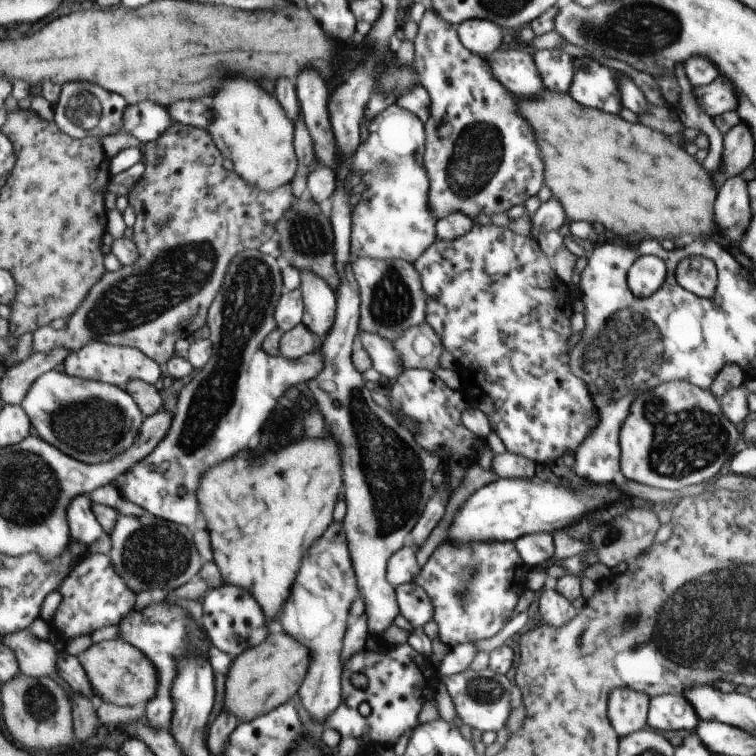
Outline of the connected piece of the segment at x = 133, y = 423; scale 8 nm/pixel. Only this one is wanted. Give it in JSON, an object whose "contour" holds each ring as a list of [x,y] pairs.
{"contour":[[[58,370],[37,378],[21,404],[40,438],[64,454],[91,465],[109,462],[125,454],[140,438],[147,419],[127,389],[73,377]]]}

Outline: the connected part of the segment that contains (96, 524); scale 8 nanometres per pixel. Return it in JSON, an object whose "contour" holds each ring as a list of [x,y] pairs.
{"contour":[[[77,496],[68,510],[68,520],[72,539],[89,547],[101,538],[105,528],[93,513],[93,503],[89,496]]]}

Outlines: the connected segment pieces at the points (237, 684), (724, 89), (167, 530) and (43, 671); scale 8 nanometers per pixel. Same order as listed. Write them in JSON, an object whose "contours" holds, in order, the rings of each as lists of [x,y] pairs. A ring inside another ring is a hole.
{"contours":[[[[277,632],[268,634],[263,644],[259,642],[259,646],[239,654],[231,662],[225,676],[223,712],[241,720],[253,720],[291,701],[301,684],[301,678],[308,674],[311,658],[307,652],[309,648],[303,648],[297,642],[289,642],[289,633]]],[[[720,74],[716,80],[704,87],[691,87],[691,92],[693,92],[699,108],[711,119],[725,112],[735,111],[740,103],[740,98],[733,89],[732,81]]],[[[148,512],[137,517],[118,515],[117,524],[109,534],[111,549],[108,555],[116,572],[133,592],[162,589],[171,593],[201,573],[205,562],[193,540],[194,529],[162,520]]],[[[31,628],[5,636],[1,641],[17,652],[23,674],[33,678],[49,676],[60,680],[57,666],[60,650],[56,650],[48,640],[38,639]]]]}

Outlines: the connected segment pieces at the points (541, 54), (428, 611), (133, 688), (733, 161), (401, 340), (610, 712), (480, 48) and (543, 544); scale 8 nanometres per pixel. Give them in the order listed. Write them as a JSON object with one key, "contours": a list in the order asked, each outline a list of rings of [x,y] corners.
{"contours":[[[[559,49],[537,50],[532,57],[544,89],[555,94],[568,94],[573,78],[574,59]]],[[[412,581],[397,586],[397,604],[400,605],[401,616],[409,623],[412,629],[423,628],[423,625],[433,620],[433,604],[425,590]]],[[[123,638],[91,645],[86,651],[79,653],[78,658],[85,666],[93,690],[105,702],[121,707],[141,705],[155,699],[157,690],[160,690],[160,669],[157,664],[153,664],[151,657]]],[[[739,122],[733,128],[729,128],[722,136],[722,148],[719,172],[715,170],[711,173],[711,179],[716,186],[731,176],[741,174],[747,166],[752,166],[754,143],[749,126]]],[[[425,323],[401,332],[401,336],[391,340],[391,348],[399,356],[403,371],[424,369],[432,372],[438,368],[439,356],[444,352],[439,334]]],[[[628,687],[617,688],[611,692],[611,695],[608,697],[607,716],[618,738],[623,738],[631,735],[633,732],[641,731],[647,726],[648,704],[650,702],[651,698],[647,695],[637,690],[629,689]]],[[[467,20],[455,28],[461,45],[479,57],[488,57],[501,44],[501,28],[492,21]]],[[[532,533],[521,536],[512,543],[520,560],[529,567],[537,567],[553,557],[553,540],[548,533]]]]}

